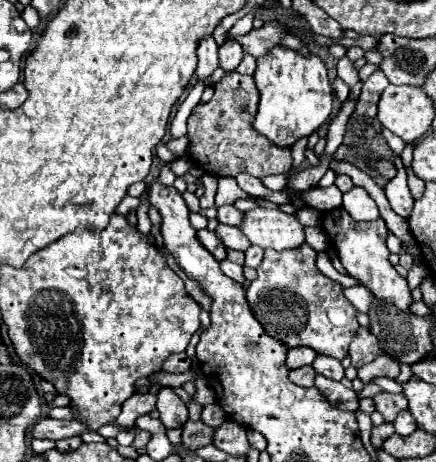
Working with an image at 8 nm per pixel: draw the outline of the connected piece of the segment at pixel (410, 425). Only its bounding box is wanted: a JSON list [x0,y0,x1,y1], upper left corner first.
[394,409,418,435]

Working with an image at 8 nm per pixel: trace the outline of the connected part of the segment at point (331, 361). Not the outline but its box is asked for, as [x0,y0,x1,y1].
[312,355,344,381]

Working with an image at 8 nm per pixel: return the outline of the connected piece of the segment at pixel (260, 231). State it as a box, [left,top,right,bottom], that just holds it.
[240,207,304,249]

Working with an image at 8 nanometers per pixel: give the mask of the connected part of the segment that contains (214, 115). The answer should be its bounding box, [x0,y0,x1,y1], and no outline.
[188,73,292,179]

